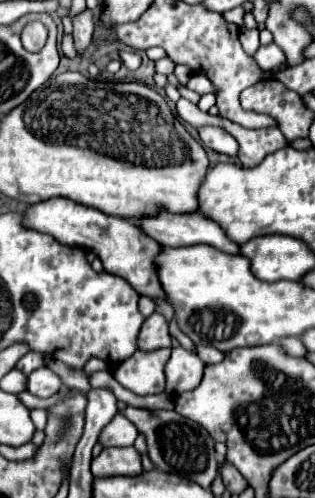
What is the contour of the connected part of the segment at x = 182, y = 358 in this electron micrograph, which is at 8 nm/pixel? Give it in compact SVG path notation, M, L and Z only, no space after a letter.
M172 347L172 357L166 363L166 393L180 395L194 389L202 379L204 363L194 351L184 347Z

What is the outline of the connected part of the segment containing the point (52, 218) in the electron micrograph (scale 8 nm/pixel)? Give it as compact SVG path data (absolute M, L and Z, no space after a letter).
M56 197L44 203L32 205L24 213L24 223L30 229L52 235L64 245L74 245L74 247L94 251L108 273L128 279L128 283L132 283L132 287L140 295L146 295L150 299L168 299L164 295L164 289L160 287L158 263L156 263L156 257L160 255L162 245L156 243L152 237L148 237L136 221L128 221L124 217L110 217L110 215L104 215L102 211L80 205L76 201Z

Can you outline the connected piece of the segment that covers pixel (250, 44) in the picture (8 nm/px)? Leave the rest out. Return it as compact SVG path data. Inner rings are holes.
M242 28L240 31L239 40L244 51L246 51L246 53L251 56L257 51L260 46L259 30L248 30Z

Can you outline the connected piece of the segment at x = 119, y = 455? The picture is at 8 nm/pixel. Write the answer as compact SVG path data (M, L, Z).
M110 447L92 459L92 475L98 479L112 475L134 477L140 473L142 473L140 453L134 447L124 447L124 449Z

